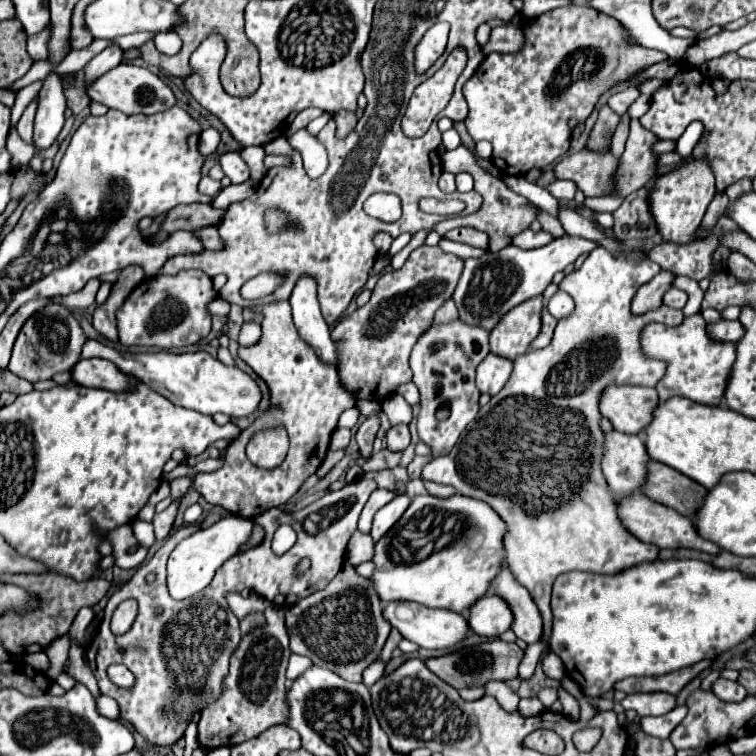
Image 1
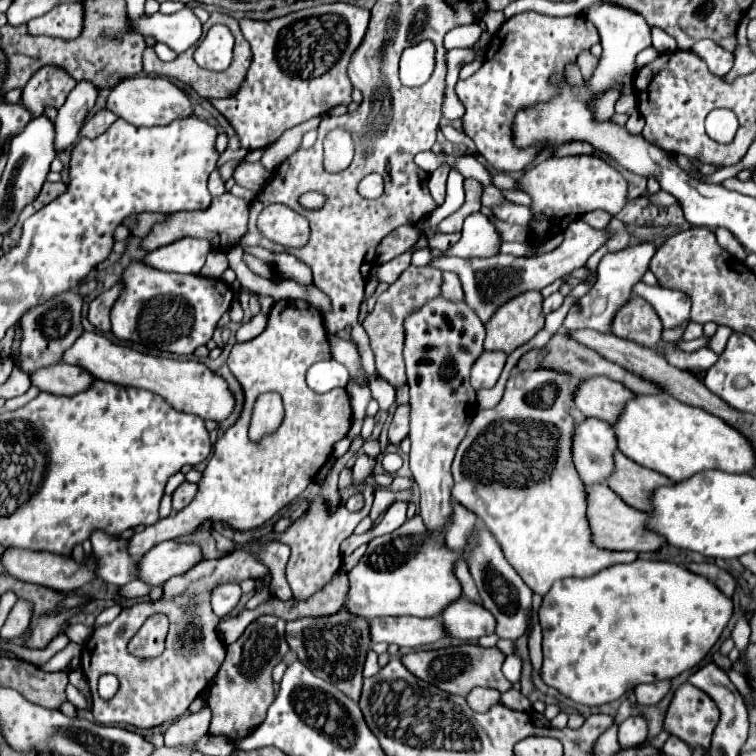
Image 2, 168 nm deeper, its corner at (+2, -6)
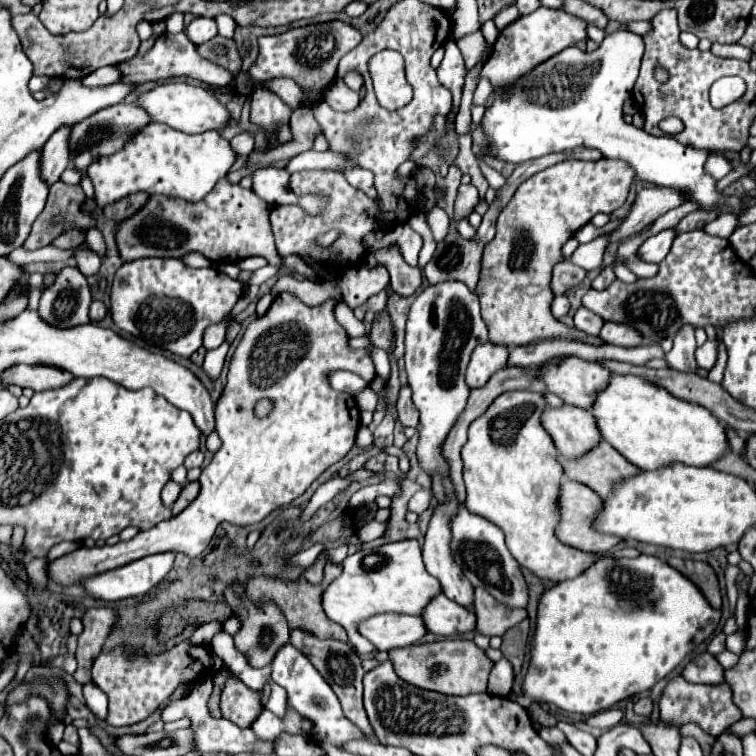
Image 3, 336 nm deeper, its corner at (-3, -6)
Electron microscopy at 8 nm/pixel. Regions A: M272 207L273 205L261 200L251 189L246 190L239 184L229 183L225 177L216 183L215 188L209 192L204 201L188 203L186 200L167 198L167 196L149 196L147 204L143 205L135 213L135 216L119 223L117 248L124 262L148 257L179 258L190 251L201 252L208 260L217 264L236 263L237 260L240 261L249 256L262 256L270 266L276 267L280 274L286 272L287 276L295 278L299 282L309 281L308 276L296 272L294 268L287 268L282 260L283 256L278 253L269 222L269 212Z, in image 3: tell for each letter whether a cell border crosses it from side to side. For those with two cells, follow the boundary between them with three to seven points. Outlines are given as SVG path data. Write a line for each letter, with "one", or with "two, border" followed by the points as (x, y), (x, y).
A: one

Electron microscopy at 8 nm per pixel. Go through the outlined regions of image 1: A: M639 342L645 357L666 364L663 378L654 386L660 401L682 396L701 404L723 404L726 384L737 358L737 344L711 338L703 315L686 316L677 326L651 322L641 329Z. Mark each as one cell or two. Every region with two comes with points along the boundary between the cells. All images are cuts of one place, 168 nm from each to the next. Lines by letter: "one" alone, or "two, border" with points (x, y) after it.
A: one

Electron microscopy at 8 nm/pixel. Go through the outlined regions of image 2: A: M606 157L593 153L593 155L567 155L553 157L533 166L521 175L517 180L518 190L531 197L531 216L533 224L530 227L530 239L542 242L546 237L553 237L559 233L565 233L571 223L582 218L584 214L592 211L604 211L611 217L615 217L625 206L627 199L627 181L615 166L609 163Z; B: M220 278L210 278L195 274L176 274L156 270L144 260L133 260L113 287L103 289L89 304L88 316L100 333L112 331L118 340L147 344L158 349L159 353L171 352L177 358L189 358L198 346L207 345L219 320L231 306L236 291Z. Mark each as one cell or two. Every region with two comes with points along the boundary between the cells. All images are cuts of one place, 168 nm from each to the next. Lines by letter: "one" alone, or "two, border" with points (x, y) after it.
A: one
B: two, border (118, 282), (122, 284), (122, 289), (109, 311), (111, 330)

